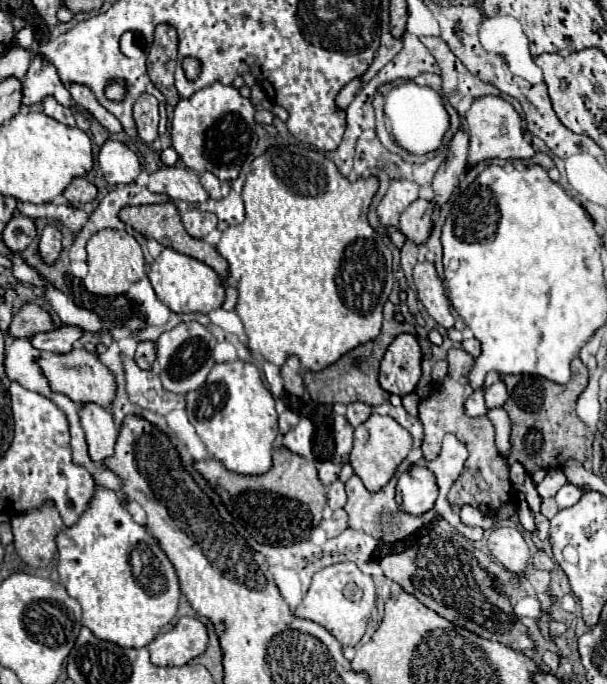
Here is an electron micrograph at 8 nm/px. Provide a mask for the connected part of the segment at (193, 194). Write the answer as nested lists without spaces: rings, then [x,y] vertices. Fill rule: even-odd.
[[[159,168],[149,174],[147,188],[157,194],[167,194],[173,200],[185,202],[205,202],[209,196],[199,184],[199,174],[189,168]]]

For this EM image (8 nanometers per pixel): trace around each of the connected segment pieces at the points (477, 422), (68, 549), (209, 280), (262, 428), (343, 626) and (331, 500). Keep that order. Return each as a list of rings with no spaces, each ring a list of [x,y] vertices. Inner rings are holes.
[[[455,348],[449,350],[449,364],[455,372],[447,374],[447,378],[439,384],[433,386],[431,394],[421,400],[419,404],[419,420],[425,428],[425,436],[423,436],[423,458],[425,460],[433,460],[437,458],[437,454],[441,452],[441,440],[445,434],[455,434],[457,440],[461,440],[467,450],[469,450],[469,460],[465,466],[463,476],[459,478],[459,482],[453,486],[453,496],[449,496],[451,504],[457,506],[465,506],[471,504],[473,508],[479,508],[483,514],[493,516],[497,512],[497,508],[501,504],[505,504],[511,498],[511,482],[509,482],[509,466],[507,462],[499,456],[497,448],[495,448],[495,428],[491,424],[491,420],[487,416],[477,416],[477,418],[469,418],[465,416],[463,404],[467,400],[467,396],[471,396],[471,386],[465,378],[465,372],[473,366],[475,358],[469,356],[465,350]]]
[[[95,484],[95,494],[87,510],[81,514],[77,524],[63,528],[57,534],[55,542],[59,552],[57,572],[61,584],[65,586],[67,594],[81,604],[83,608],[81,624],[89,628],[97,638],[113,642],[123,648],[143,648],[155,638],[155,634],[163,626],[167,626],[173,620],[181,596],[175,568],[161,550],[155,536],[149,534],[145,526],[133,522],[131,514],[127,512],[125,500],[117,492]]]
[[[163,248],[163,252],[151,264],[149,280],[153,284],[153,290],[155,290],[157,298],[167,308],[171,308],[177,314],[187,314],[187,312],[209,314],[213,310],[209,314],[211,322],[221,326],[223,330],[235,334],[241,340],[241,344],[247,346],[247,336],[245,336],[245,330],[243,330],[243,324],[241,324],[239,316],[235,312],[227,312],[227,310],[221,308],[221,304],[225,302],[225,286],[223,286],[221,278],[217,276],[217,272],[213,268],[209,268],[207,264],[203,264],[203,262],[191,258],[191,256],[179,254],[175,250],[171,250],[171,248]]]
[[[235,360],[215,364],[205,386],[187,394],[189,422],[195,426],[207,452],[237,474],[265,474],[271,468],[271,450],[277,436],[277,412],[271,392],[263,386],[253,362]]]
[[[339,562],[339,564],[321,568],[313,576],[307,594],[295,612],[299,618],[313,620],[313,622],[321,624],[323,628],[327,628],[339,640],[339,644],[343,648],[355,646],[363,638],[367,620],[371,616],[371,608],[375,602],[375,594],[367,594],[367,590],[363,590],[363,586],[359,586],[355,582],[357,576],[359,576],[359,568],[353,562]]]
[[[333,482],[329,488],[327,488],[327,506],[331,510],[337,510],[337,508],[343,508],[347,502],[347,496],[345,496],[345,486],[343,482]]]

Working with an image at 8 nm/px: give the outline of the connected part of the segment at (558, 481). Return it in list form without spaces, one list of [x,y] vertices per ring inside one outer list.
[[[557,468],[557,470],[551,470],[551,472],[543,478],[543,482],[537,484],[537,492],[539,492],[541,498],[551,498],[551,496],[557,494],[557,490],[559,490],[563,484],[567,484],[567,478],[565,478],[563,470]]]

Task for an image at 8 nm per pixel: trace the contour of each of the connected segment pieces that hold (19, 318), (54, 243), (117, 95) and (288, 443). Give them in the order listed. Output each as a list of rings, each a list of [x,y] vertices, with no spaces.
[[[23,304],[13,314],[9,334],[13,338],[31,338],[37,332],[47,332],[47,330],[55,330],[51,314],[37,304]]]
[[[45,226],[39,240],[39,254],[45,264],[53,266],[61,254],[61,232],[55,226]]]
[[[111,80],[107,86],[105,86],[105,96],[113,102],[121,102],[125,98],[127,90],[125,90],[125,82],[123,80]]]
[[[301,418],[301,422],[289,430],[283,438],[283,446],[289,448],[291,452],[313,460],[313,452],[311,452],[311,436],[313,436],[313,424],[307,418]]]

